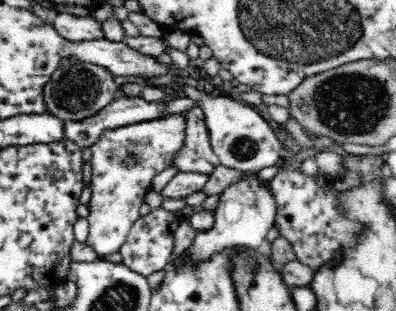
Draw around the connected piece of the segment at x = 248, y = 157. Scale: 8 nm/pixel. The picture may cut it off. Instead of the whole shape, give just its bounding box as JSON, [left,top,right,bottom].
[178,85,285,172]

